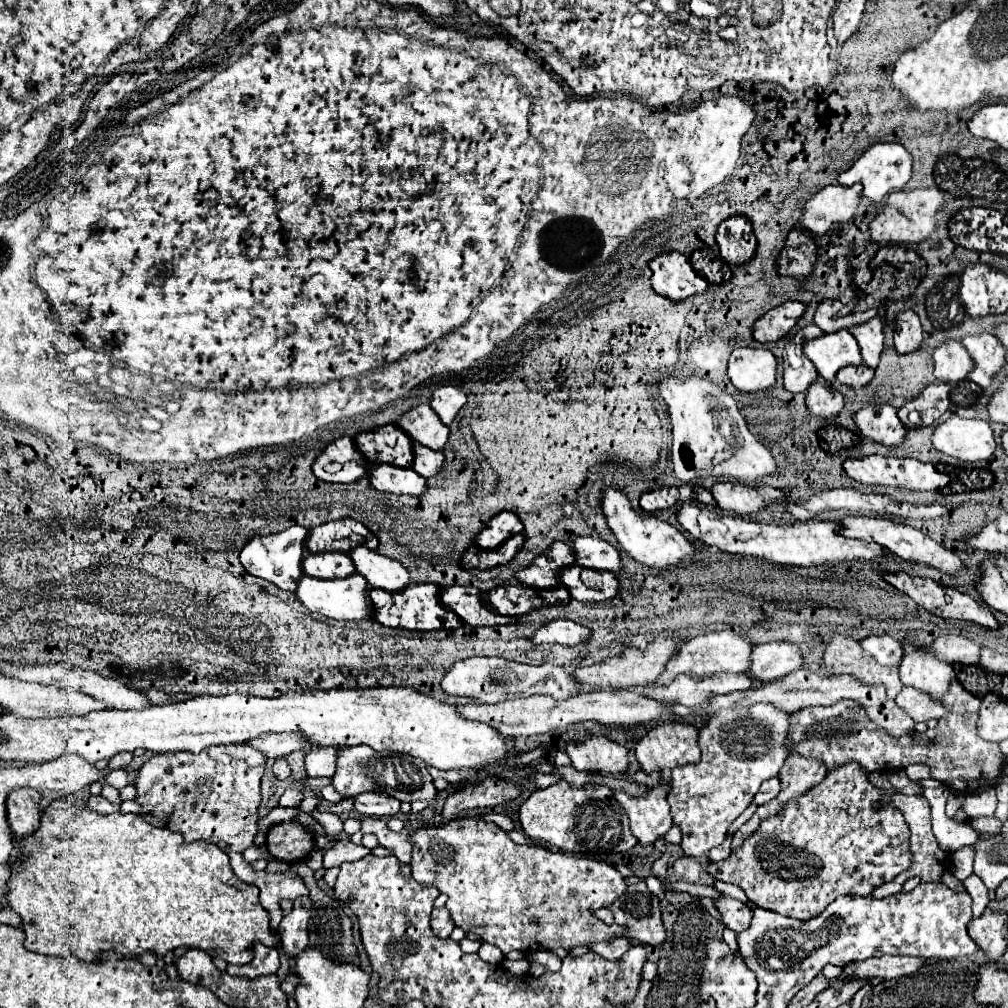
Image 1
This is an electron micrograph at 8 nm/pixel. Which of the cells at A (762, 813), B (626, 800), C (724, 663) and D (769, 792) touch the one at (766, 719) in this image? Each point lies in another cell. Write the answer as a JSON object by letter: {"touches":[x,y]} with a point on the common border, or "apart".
{"A":{"touches":[782,765]},"B":{"touches":[669,808]},"C":"apart","D":{"touches":[760,785]}}

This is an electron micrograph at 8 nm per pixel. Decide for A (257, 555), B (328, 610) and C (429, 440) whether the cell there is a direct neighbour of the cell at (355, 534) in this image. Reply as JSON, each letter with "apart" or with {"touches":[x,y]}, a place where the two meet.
{"A":{"touches":[305,541]},"B":"apart","C":"apart"}

